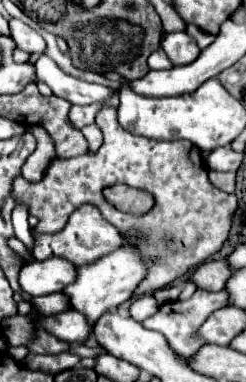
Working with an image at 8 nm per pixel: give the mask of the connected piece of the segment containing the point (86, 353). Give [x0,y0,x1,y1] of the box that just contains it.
[70,345,105,358]

